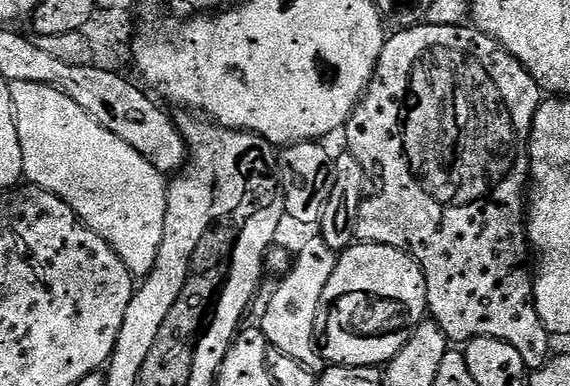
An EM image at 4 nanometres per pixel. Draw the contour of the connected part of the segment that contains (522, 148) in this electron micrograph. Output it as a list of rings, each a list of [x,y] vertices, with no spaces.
[[[426,22],[424,24],[417,24],[413,28],[403,28],[393,33],[386,39],[383,46],[383,54],[379,54],[379,62],[377,69],[373,75],[373,80],[370,82],[368,88],[361,96],[361,100],[357,103],[357,108],[349,115],[349,123],[343,129],[343,135],[347,143],[347,151],[355,158],[359,158],[359,166],[363,166],[363,174],[365,175],[365,196],[361,199],[359,206],[359,218],[357,219],[357,240],[367,244],[382,244],[383,246],[391,246],[398,248],[401,252],[405,252],[413,258],[413,261],[418,264],[421,271],[425,273],[425,285],[429,287],[429,306],[427,309],[428,315],[436,324],[441,327],[443,334],[454,345],[461,346],[466,342],[474,340],[475,338],[499,338],[503,342],[507,342],[511,346],[515,346],[515,350],[519,350],[519,354],[523,354],[523,362],[526,369],[536,370],[545,364],[548,364],[551,359],[549,353],[549,343],[551,337],[547,329],[543,326],[543,322],[539,318],[539,314],[535,310],[535,298],[533,297],[533,281],[535,279],[534,269],[529,269],[529,256],[531,260],[531,245],[529,242],[529,233],[527,231],[527,189],[531,184],[531,177],[529,174],[529,139],[531,138],[531,130],[535,122],[535,114],[537,108],[543,99],[543,90],[535,82],[535,78],[520,62],[517,61],[512,54],[504,48],[504,46],[493,40],[485,32],[478,32],[476,27],[468,26],[469,28],[460,28],[457,24],[432,24]]]

